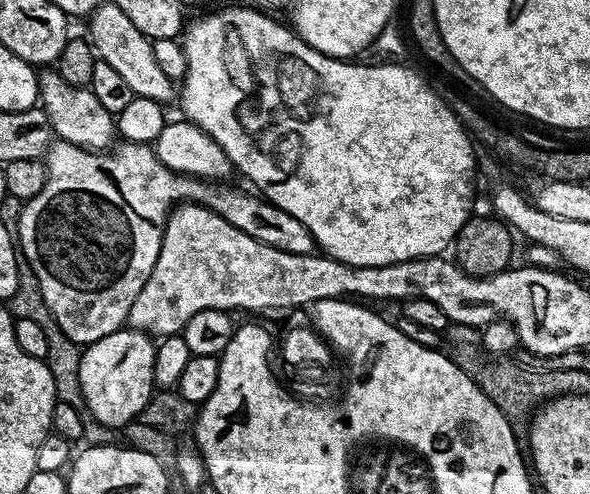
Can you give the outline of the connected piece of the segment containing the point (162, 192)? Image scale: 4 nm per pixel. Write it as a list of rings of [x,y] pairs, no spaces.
[[[57,140],[46,154],[46,187],[42,187],[34,199],[25,201],[20,212],[19,252],[23,260],[30,263],[58,327],[62,327],[64,334],[77,345],[93,345],[98,339],[125,328],[130,307],[134,307],[134,299],[138,299],[138,291],[142,291],[146,279],[150,279],[150,271],[154,271],[164,238],[164,224],[177,203],[207,205],[222,215],[226,223],[246,231],[246,235],[270,247],[278,247],[278,251],[306,255],[317,248],[310,231],[306,231],[294,215],[286,215],[286,211],[265,201],[263,196],[227,189],[224,183],[209,184],[207,180],[176,173],[158,159],[152,145],[124,143],[121,146],[121,149],[113,148],[111,151],[93,151]]]

